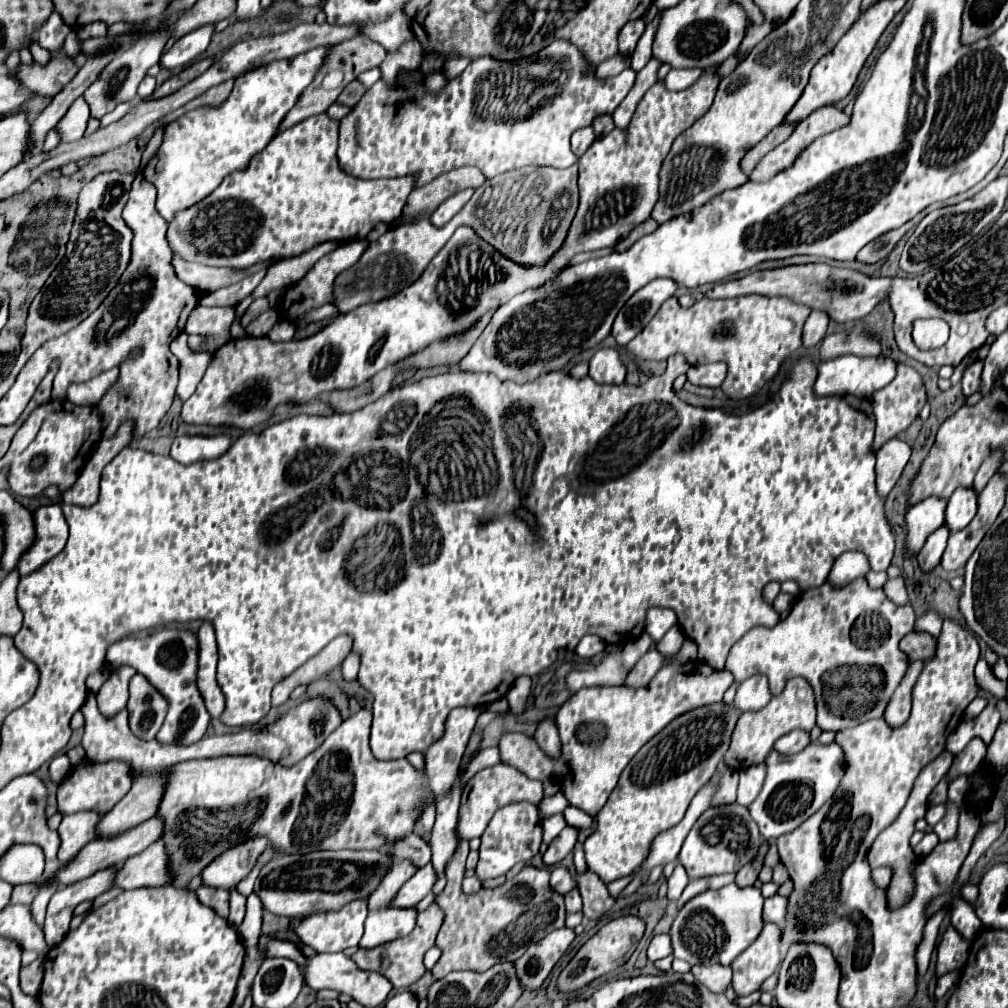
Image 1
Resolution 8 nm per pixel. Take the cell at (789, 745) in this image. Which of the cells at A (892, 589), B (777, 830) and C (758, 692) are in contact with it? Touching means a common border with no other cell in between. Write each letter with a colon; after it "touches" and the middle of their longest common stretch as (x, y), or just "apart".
A: apart
B: touches (794, 753)
C: apart

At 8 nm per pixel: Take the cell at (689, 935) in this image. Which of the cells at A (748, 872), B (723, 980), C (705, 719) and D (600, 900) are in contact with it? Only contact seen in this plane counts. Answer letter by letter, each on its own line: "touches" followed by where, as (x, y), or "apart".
A: touches (742, 887)
B: touches (711, 963)
C: apart
D: apart

